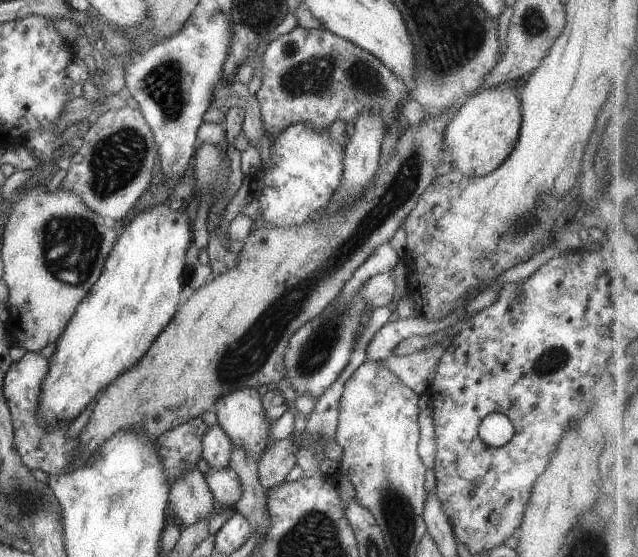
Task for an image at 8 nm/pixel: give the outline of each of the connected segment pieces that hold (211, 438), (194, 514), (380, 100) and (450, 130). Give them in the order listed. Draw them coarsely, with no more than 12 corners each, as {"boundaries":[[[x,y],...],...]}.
{"boundaries":[[[219,424],[202,438],[202,458],[212,468],[230,469],[232,440]],[[198,468],[170,484],[181,527],[212,517],[216,500]],[[300,25],[269,42],[264,136],[364,110],[388,129],[411,96],[376,56]],[[481,88],[444,130],[466,176],[494,172],[518,140],[517,88]]]}

